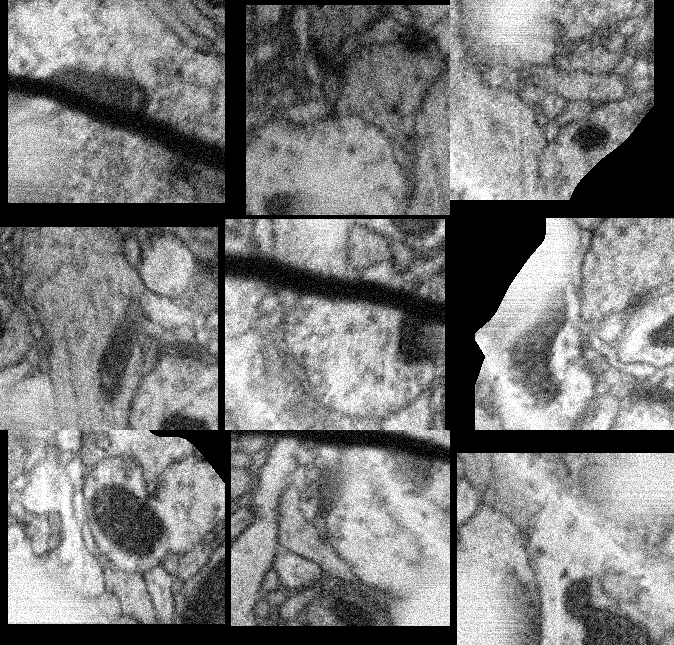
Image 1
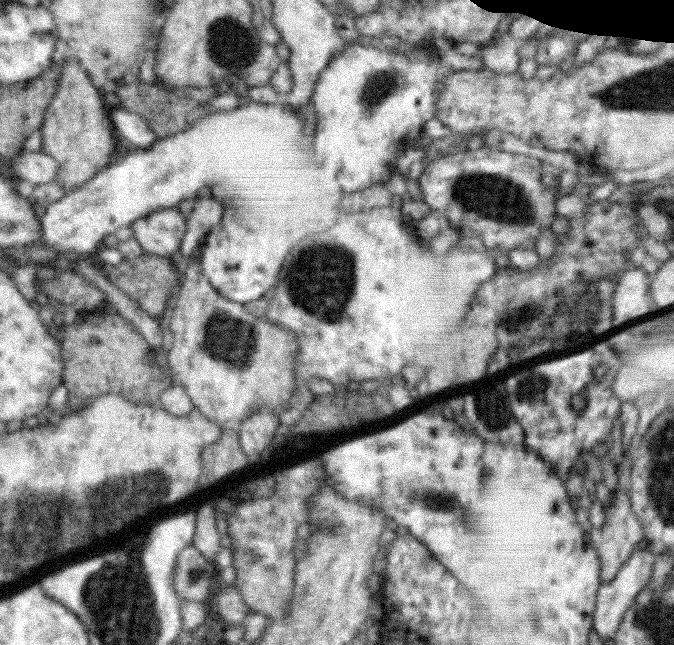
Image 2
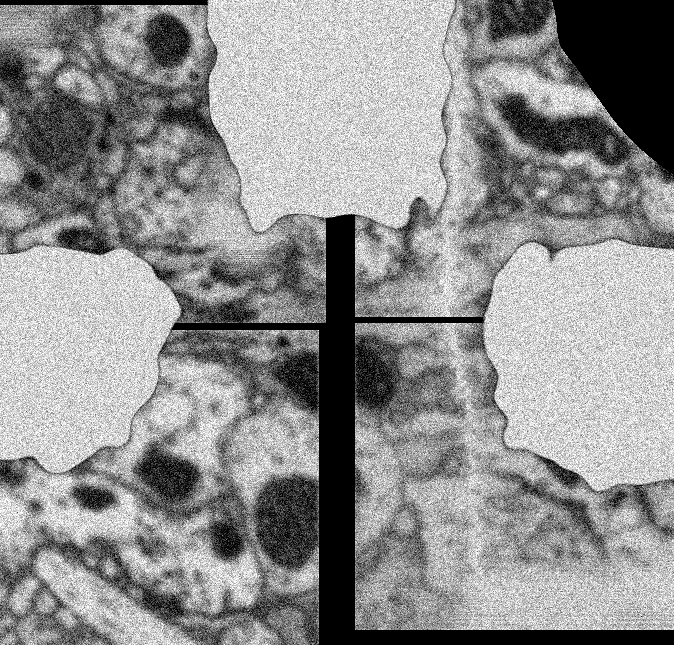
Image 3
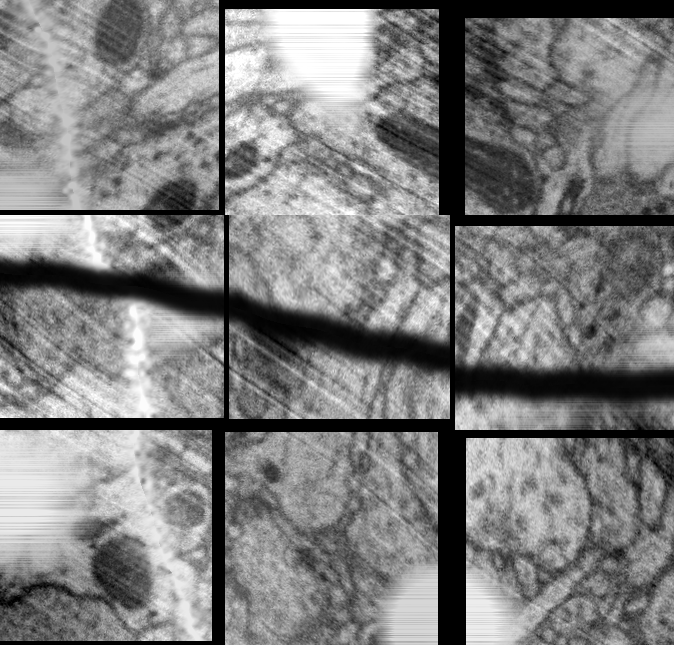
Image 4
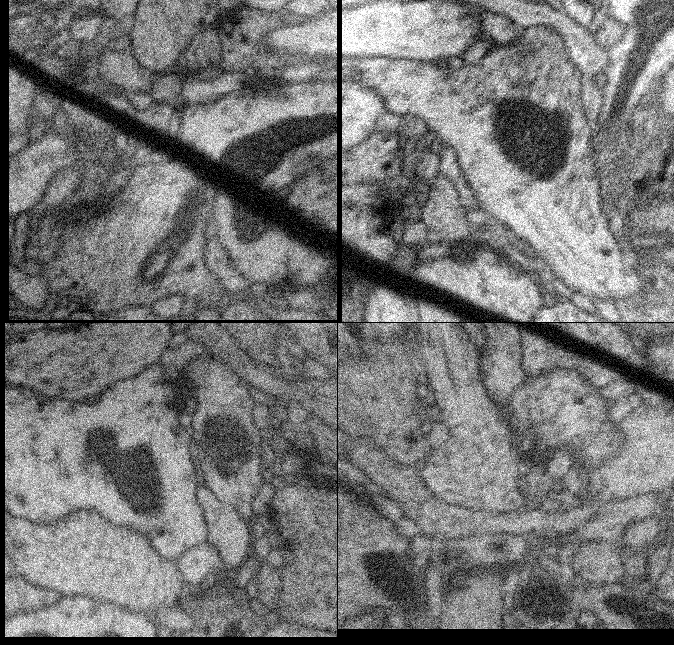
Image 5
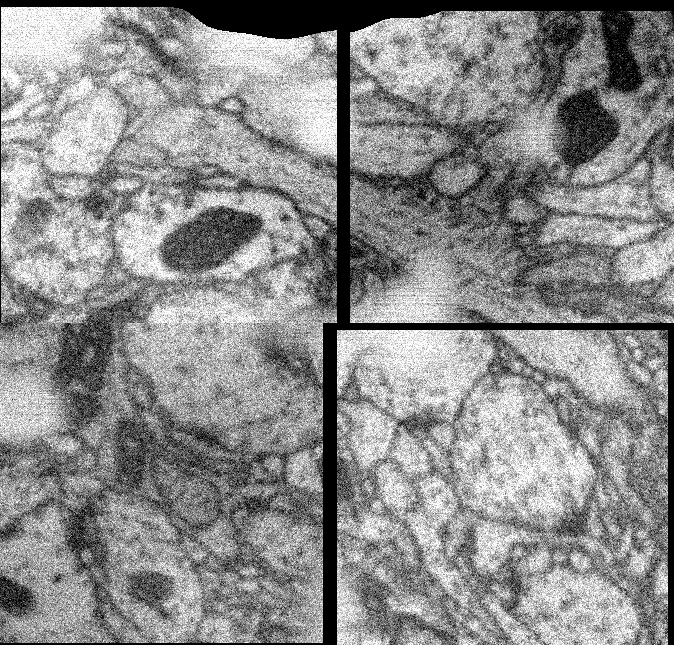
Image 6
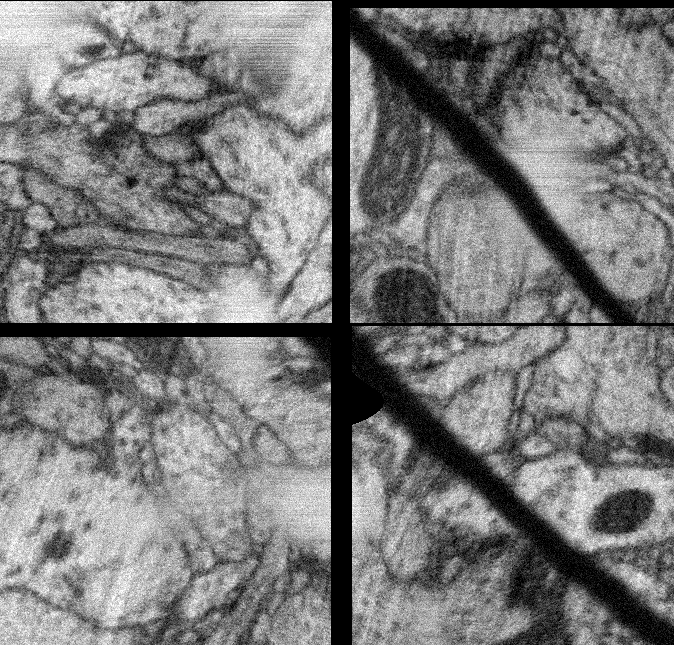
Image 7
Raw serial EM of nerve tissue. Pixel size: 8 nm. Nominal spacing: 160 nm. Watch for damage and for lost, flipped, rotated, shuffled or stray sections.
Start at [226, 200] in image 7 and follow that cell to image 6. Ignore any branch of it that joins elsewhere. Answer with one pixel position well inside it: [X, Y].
[591, 230]

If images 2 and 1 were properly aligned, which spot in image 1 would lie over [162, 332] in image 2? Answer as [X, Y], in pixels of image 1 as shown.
[389, 12]

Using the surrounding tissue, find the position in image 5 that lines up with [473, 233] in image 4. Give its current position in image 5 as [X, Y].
[490, 195]

